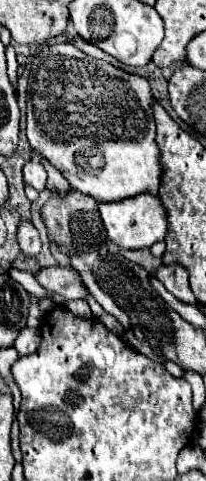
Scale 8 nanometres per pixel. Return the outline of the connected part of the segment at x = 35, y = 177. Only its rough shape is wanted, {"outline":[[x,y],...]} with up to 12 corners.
{"outline":[[38,158],[22,166],[24,184],[36,190],[46,186],[46,170]]}

